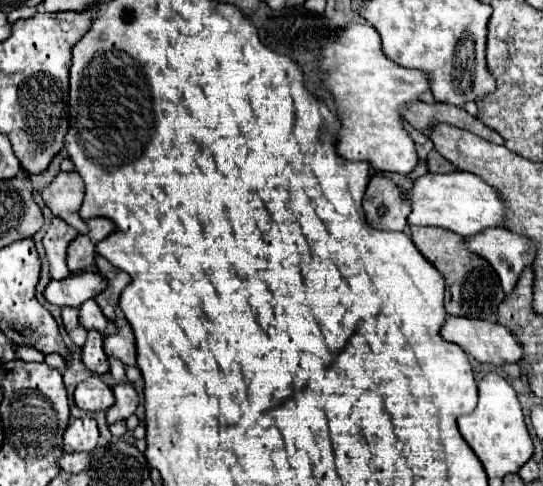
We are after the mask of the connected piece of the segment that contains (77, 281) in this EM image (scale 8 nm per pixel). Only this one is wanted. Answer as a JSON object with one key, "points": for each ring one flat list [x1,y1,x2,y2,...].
{"points":[[82,271,82,273,70,273,66,279,50,281,44,289,44,297,48,303,54,303,58,307,80,307,86,299,92,299,100,291,106,289,106,279,98,273]]}

